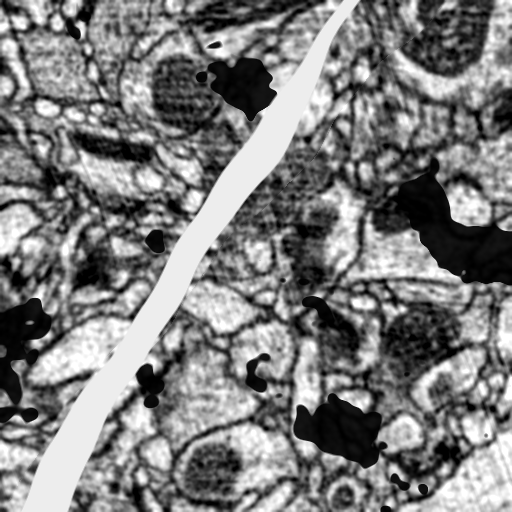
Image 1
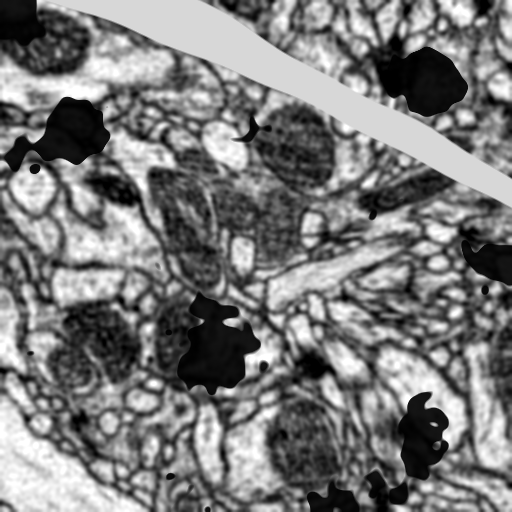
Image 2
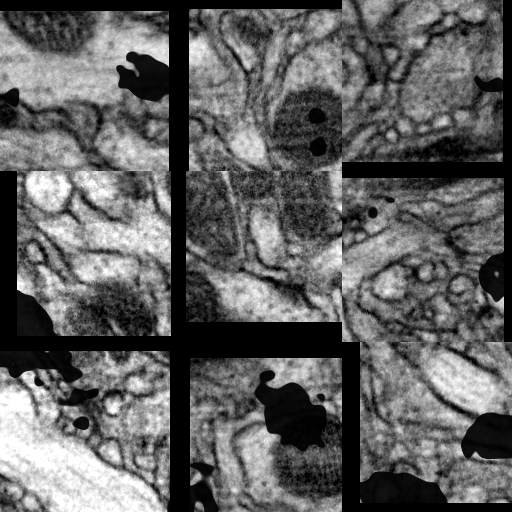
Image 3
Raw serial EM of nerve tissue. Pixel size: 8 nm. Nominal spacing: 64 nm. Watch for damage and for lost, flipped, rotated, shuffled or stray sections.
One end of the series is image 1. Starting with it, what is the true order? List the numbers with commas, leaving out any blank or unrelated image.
1, 2, 3

